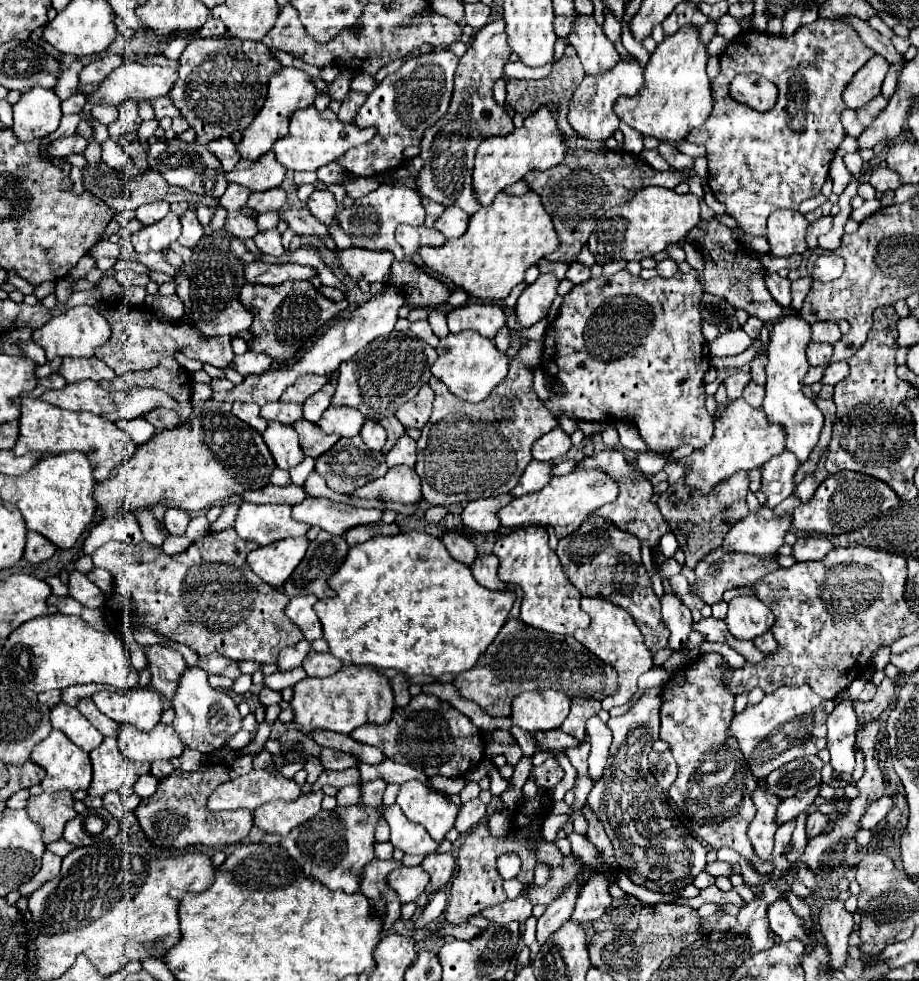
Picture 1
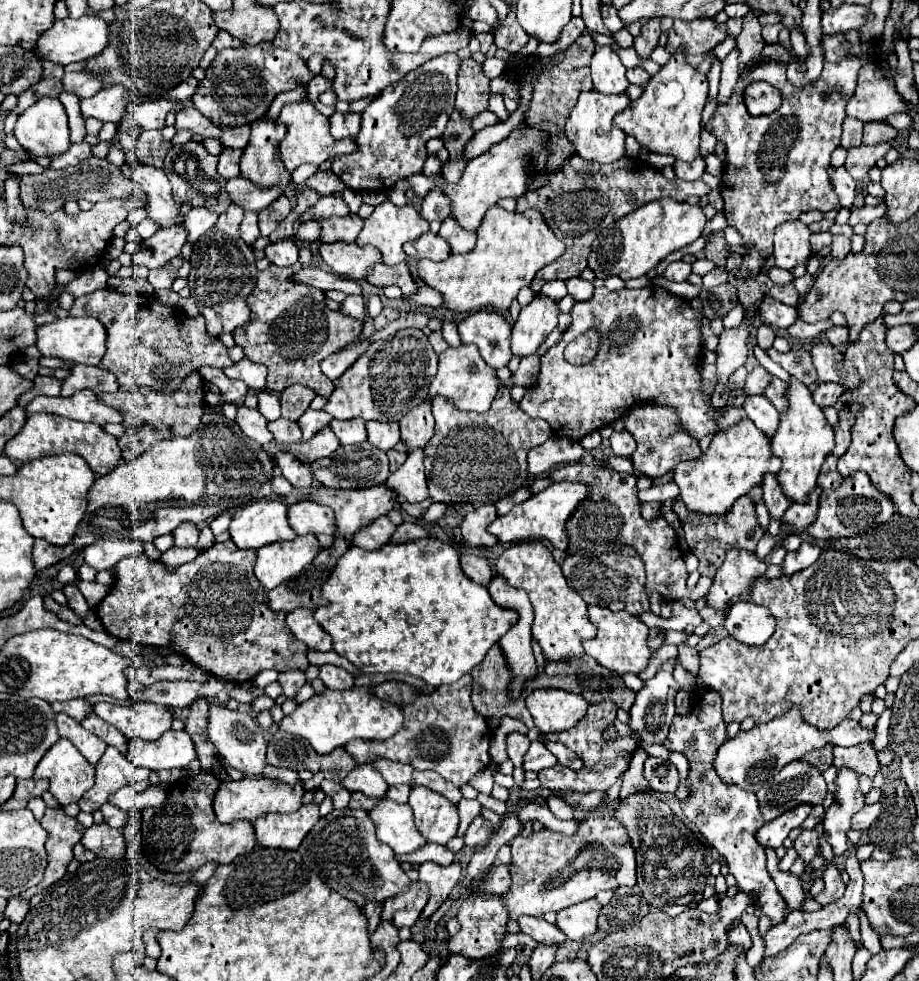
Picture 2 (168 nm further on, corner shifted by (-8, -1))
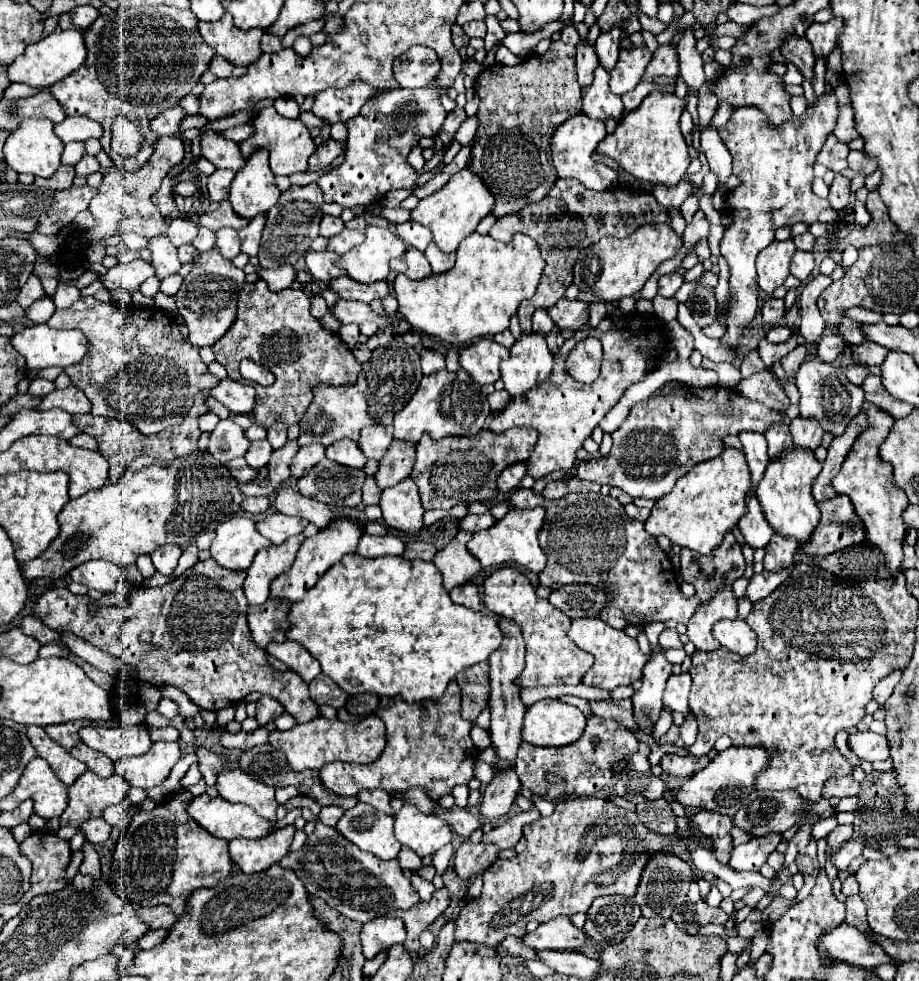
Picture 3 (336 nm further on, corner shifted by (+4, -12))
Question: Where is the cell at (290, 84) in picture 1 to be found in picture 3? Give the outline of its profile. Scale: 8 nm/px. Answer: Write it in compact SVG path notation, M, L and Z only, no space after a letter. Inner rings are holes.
M255 151L245 167L235 175L231 183L229 201L233 211L243 219L253 219L267 213L279 199L279 189L275 187L275 177L269 169L267 151Z

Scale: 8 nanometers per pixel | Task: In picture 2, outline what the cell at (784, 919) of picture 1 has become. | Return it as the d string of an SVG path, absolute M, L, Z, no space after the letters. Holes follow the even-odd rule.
M705 688L697 694L695 706L687 716L677 714L669 728L669 734L663 742L667 750L679 750L689 760L687 788L689 796L681 800L683 814L697 826L697 830L705 836L705 840L727 860L729 872L735 876L741 892L755 898L755 906L763 912L763 916L771 918L777 926L787 920L789 908L783 898L779 898L779 890L775 890L775 882L767 874L765 866L765 850L759 846L755 834L765 824L763 814L759 810L757 796L739 786L725 786L725 782L715 774L713 758L719 746L727 740L727 722L721 716L721 698L717 690Z

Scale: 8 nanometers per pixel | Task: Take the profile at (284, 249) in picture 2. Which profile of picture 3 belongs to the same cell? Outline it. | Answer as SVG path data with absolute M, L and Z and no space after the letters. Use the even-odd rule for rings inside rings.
M279 267L279 269L259 269L257 271L261 279L265 279L269 283L271 291L283 291L289 289L295 281L295 267Z

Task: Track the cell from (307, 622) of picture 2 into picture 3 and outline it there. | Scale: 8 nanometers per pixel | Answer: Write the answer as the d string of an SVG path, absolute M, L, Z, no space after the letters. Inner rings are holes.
M283 641L283 643L271 643L267 647L267 653L277 657L281 663L289 667L289 671L295 671L307 685L321 673L319 661L311 657L299 643L295 641Z

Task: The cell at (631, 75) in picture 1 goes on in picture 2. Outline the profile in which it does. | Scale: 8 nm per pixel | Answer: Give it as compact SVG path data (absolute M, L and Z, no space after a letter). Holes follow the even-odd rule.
M587 90L579 94L577 106L571 110L565 136L575 144L575 150L581 158L597 160L597 162L615 162L625 154L625 134L617 126L613 126L613 116L629 106L629 96L623 94L599 94L597 90Z

